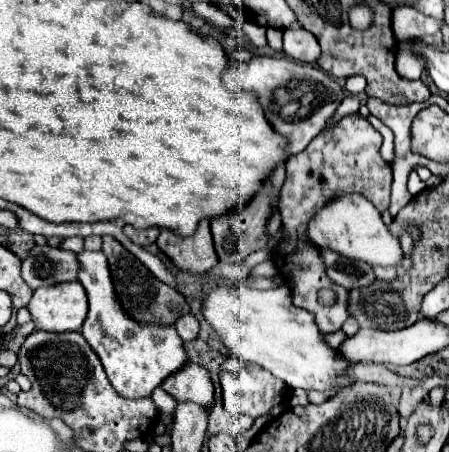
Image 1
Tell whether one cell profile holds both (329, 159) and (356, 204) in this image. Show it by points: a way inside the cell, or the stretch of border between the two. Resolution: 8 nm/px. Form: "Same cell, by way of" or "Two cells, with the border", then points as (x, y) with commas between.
Two cells, with the border (307, 228), (314, 215), (326, 203), (336, 200), (338, 197), (343, 196), (344, 193), (363, 195), (382, 214)

